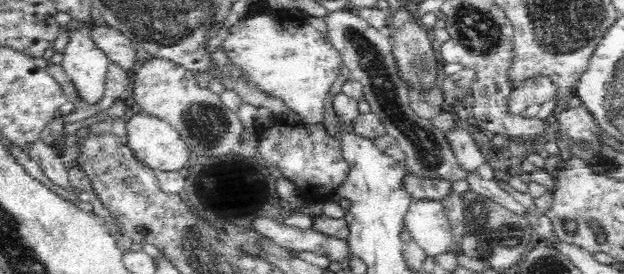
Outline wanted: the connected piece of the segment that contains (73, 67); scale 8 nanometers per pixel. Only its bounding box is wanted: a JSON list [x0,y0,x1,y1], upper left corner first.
[61,27,110,105]

